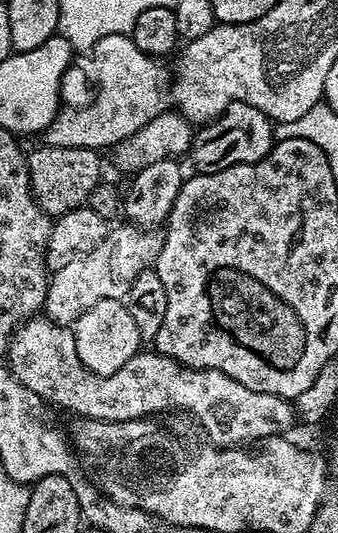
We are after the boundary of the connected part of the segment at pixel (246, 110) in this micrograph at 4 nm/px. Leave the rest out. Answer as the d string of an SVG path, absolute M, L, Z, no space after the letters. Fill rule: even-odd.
M230 104L214 120L194 133L189 159L199 170L218 170L234 164L251 164L273 147L273 124L266 114L248 104Z

